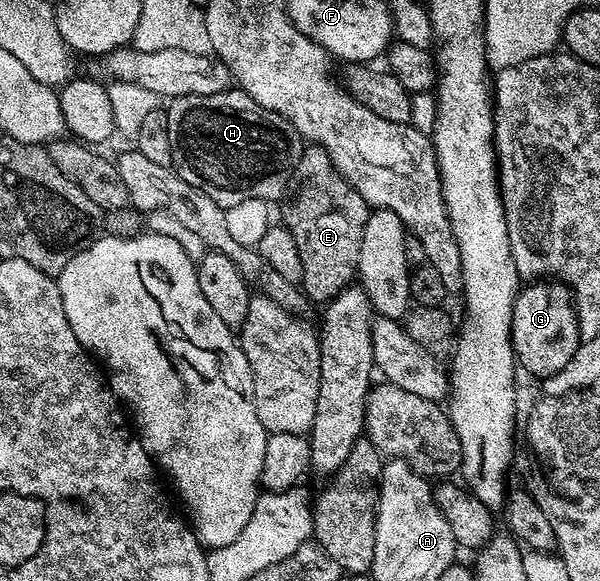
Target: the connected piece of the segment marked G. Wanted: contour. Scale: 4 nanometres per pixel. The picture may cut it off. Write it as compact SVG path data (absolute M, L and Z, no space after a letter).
M553 279L523 284L514 304L510 341L514 344L517 364L521 368L523 365L537 379L564 371L582 341L578 330L578 310L574 307L574 294L570 288Z

